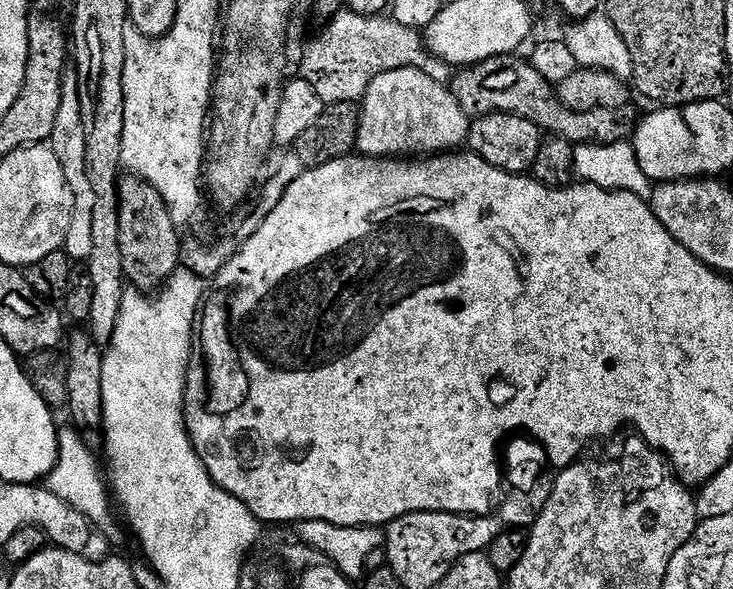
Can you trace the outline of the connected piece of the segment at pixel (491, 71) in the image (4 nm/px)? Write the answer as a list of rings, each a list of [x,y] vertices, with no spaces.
[[[519,55],[495,56],[477,64],[465,67],[464,72],[453,79],[450,87],[454,98],[462,106],[469,118],[489,116],[495,112],[514,114],[534,122],[541,133],[561,136],[573,146],[577,144],[622,144],[631,141],[640,123],[641,113],[635,112],[631,103],[614,110],[590,110],[579,112],[570,110],[560,101],[557,89],[549,80],[542,78],[538,70],[527,59],[519,60]]]

